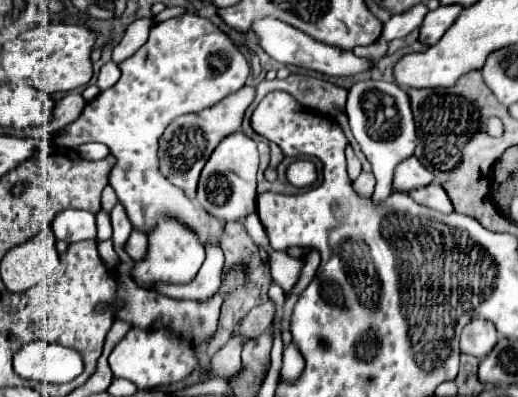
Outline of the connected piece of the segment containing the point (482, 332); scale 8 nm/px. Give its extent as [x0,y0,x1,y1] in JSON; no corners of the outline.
[460,320,498,358]

